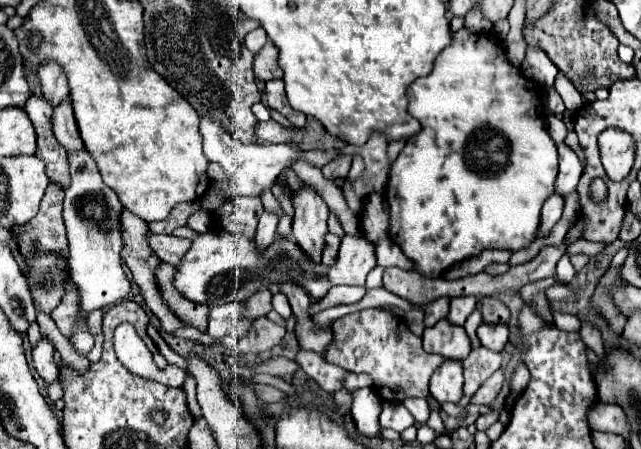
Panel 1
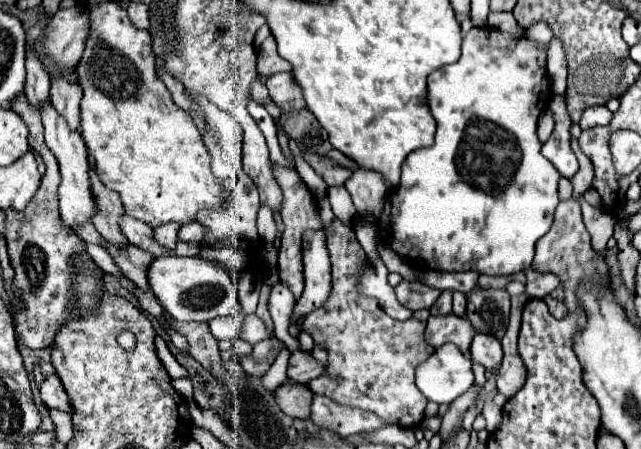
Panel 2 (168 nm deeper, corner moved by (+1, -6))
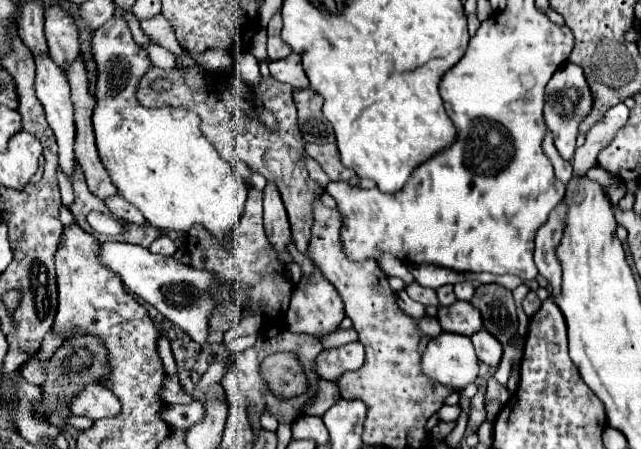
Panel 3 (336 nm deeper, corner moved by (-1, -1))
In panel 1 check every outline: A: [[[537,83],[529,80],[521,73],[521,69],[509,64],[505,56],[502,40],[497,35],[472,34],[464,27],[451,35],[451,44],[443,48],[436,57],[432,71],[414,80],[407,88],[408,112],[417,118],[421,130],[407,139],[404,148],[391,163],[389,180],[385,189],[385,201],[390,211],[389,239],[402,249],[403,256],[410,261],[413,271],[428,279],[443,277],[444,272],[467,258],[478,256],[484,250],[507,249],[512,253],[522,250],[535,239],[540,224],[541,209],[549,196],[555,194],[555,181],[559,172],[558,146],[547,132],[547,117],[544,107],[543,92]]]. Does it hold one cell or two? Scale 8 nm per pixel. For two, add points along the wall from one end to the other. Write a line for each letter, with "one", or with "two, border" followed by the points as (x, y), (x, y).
A: one

